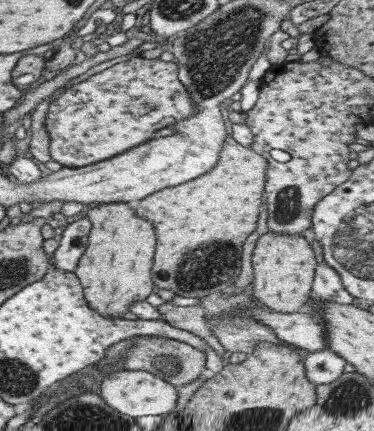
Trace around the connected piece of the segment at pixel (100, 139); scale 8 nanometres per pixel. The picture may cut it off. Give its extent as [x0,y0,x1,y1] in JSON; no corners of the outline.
[43,56,195,168]

